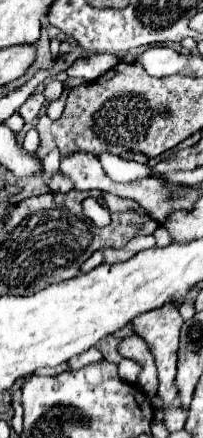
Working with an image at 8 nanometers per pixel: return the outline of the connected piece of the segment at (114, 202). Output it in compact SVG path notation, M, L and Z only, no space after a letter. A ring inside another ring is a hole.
M103 192L103 200L105 200L105 204L107 204L107 208L109 208L111 212L121 212L123 208L139 208L139 212L143 212L143 208L141 208L139 204L135 204L133 200L125 200L125 198L119 198L119 196L115 196L115 194Z

